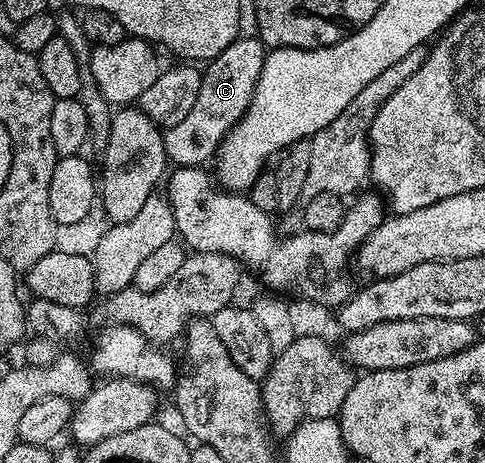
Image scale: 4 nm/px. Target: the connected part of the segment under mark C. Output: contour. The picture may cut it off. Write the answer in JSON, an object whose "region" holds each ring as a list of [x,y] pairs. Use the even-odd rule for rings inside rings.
{"region":[[[239,36],[219,56],[208,59],[201,75],[199,96],[191,112],[179,124],[164,131],[165,151],[170,163],[178,166],[200,166],[216,155],[221,142],[235,128],[235,124],[247,112],[255,84],[259,84],[259,72],[263,72],[267,47],[256,36]]]}

